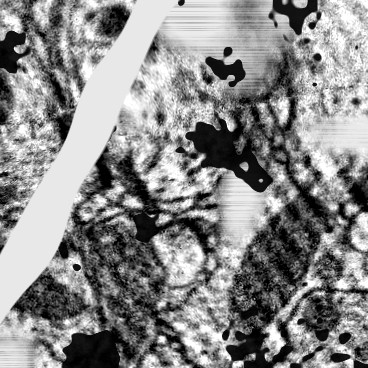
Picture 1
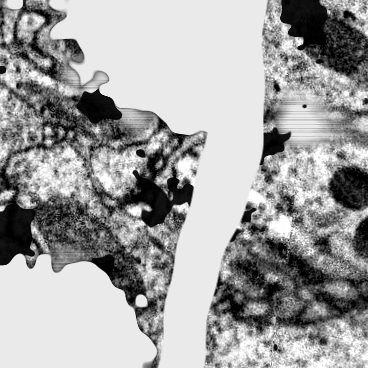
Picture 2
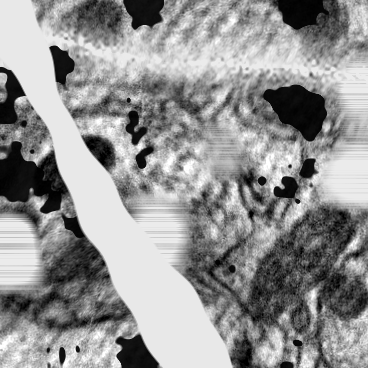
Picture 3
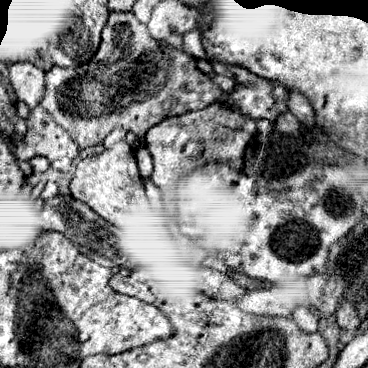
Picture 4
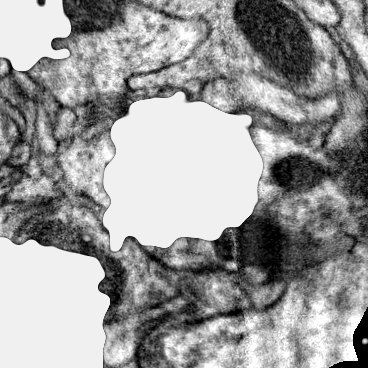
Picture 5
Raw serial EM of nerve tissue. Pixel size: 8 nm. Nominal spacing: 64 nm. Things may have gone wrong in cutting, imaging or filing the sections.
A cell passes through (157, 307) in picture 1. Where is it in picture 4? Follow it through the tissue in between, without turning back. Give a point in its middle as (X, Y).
(105, 243)

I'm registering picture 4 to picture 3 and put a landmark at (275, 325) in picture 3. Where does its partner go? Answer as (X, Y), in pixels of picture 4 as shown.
(156, 36)

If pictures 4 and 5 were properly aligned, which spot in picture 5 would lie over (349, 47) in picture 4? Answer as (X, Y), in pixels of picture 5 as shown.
(299, 358)

